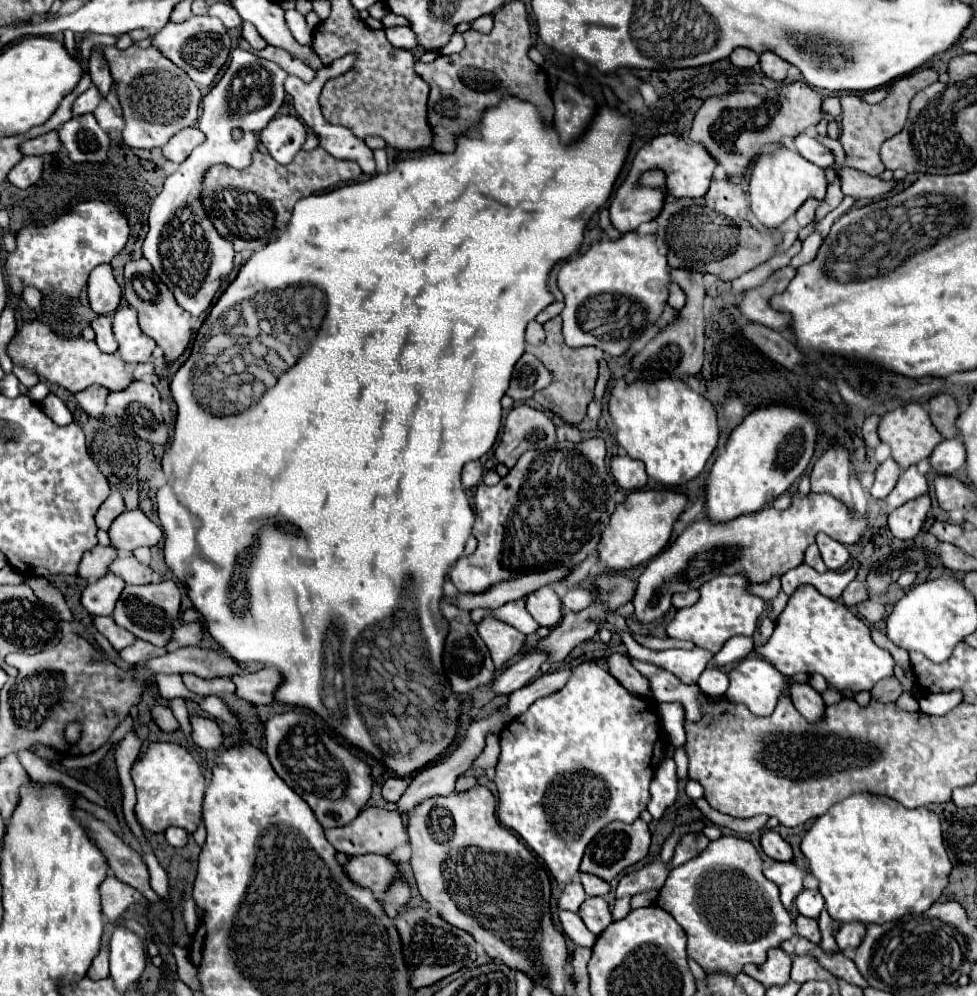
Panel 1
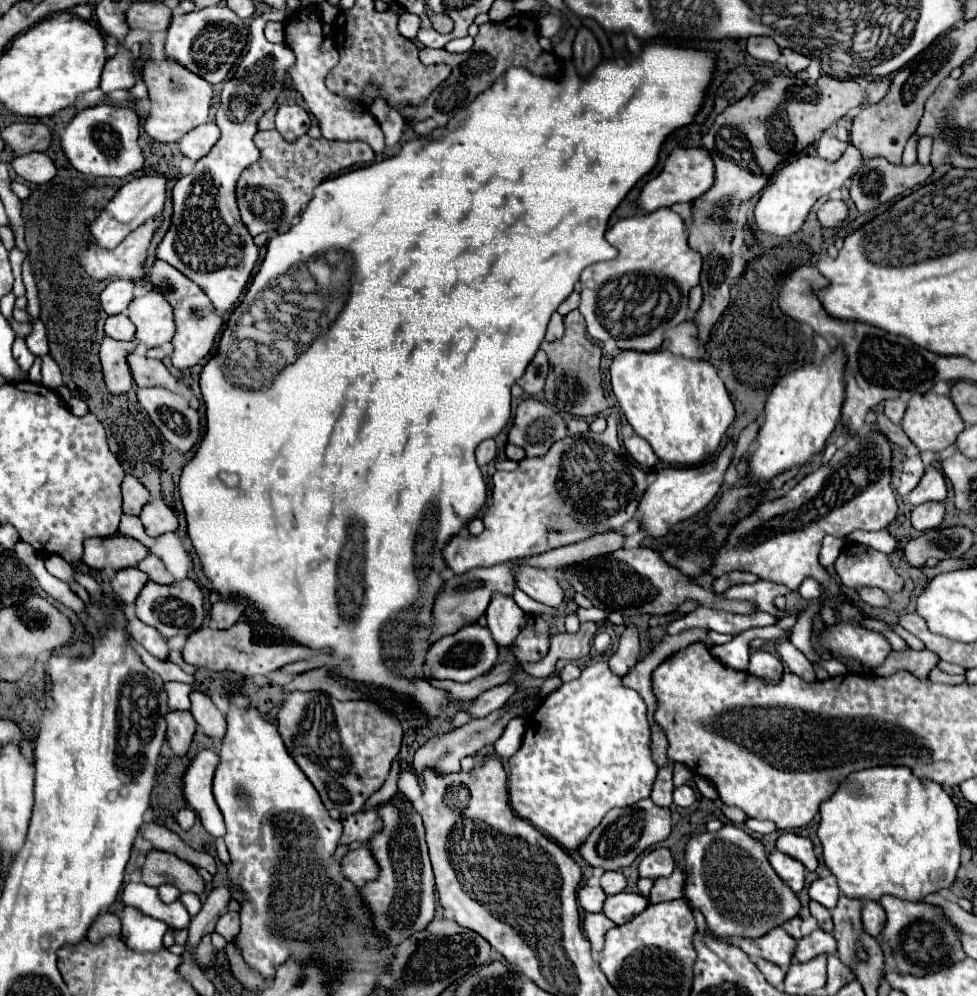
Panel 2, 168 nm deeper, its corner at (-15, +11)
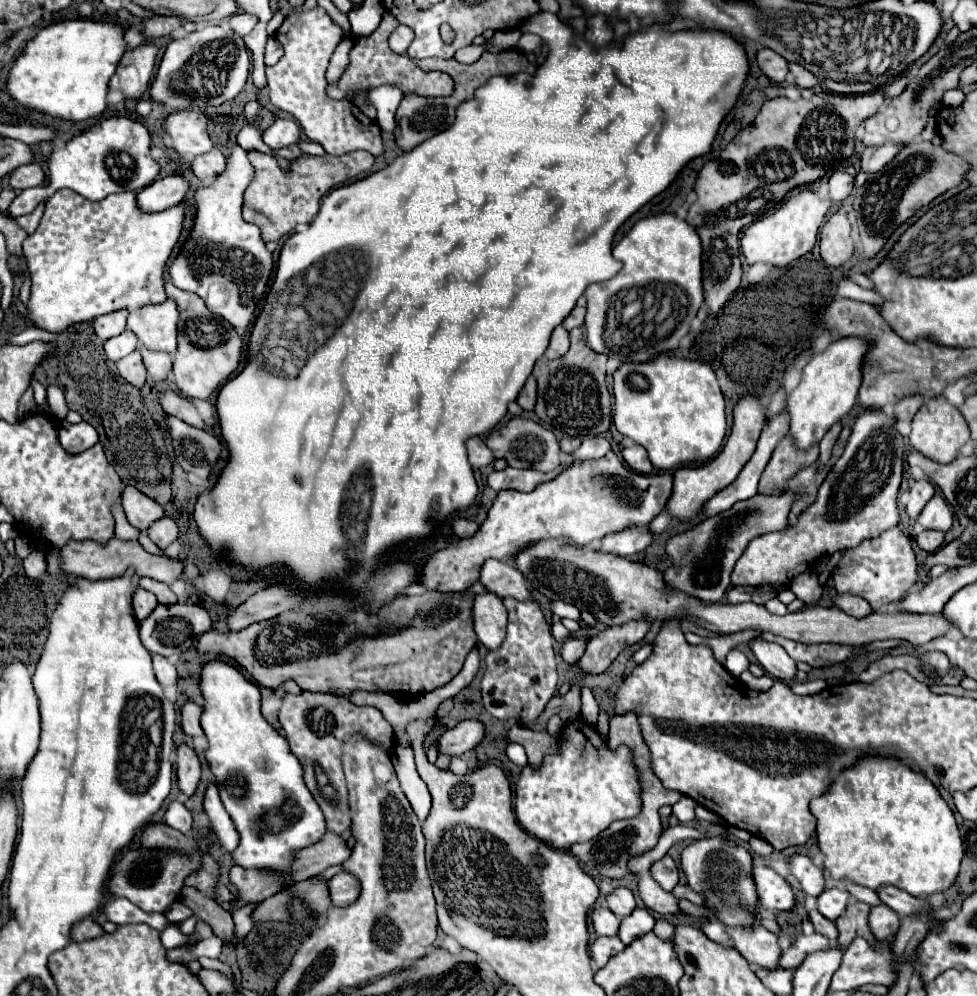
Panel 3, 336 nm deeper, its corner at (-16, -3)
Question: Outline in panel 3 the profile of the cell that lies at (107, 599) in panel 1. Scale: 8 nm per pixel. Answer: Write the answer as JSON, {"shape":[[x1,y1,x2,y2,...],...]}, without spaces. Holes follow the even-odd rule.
{"shape":[[136,588,132,594,132,606,134,606,134,616,142,622,158,606,158,600,152,592,144,588]]}

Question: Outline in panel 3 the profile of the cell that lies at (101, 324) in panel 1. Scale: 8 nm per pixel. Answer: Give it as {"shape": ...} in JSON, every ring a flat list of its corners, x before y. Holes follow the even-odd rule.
{"shape":[[126,330,126,332,122,332,122,334,114,336,114,338,108,338,104,342,104,350,106,350,106,356,116,362,116,360,128,356,130,352,134,352,136,344,138,344,138,340,132,334,132,330]]}

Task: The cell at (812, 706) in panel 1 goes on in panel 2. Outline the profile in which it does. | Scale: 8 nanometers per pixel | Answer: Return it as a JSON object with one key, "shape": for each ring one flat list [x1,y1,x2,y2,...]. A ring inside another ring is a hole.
{"shape":[[779,640,779,642,775,642,775,650,777,650,779,660,783,662,783,666,785,666,789,672,801,676,801,678,807,680,807,682,813,682,813,680,815,680,811,662,791,644,791,640]]}

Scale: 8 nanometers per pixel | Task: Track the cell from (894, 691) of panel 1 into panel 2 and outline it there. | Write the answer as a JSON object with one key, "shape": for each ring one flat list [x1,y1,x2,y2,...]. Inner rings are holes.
{"shape":[[905,648,901,652,891,652,883,666,877,666,873,672,877,676,891,676,899,670,907,670,911,674,915,674,917,678,925,678,939,662,939,656,935,652,929,650,913,650,913,648]]}

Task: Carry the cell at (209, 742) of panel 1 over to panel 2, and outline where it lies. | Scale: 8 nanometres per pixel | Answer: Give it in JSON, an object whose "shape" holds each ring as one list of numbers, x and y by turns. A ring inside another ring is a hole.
{"shape":[[191,692,191,714,209,738,223,738,225,718,207,694]]}

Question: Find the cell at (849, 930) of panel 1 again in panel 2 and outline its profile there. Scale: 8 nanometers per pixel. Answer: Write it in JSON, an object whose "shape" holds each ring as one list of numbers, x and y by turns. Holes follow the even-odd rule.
{"shape":[[865,902,863,906,863,926,865,930,871,934,871,936,879,936,883,926,887,922,887,916,885,916,885,910,879,902]]}

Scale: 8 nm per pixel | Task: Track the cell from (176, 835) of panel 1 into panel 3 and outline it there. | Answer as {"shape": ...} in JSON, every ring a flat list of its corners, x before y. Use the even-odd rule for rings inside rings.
{"shape":[[180,800,170,802,164,820,166,820,166,824,170,828,174,828,174,830,178,830,182,834,188,834,192,830,192,816,190,816,188,808]]}

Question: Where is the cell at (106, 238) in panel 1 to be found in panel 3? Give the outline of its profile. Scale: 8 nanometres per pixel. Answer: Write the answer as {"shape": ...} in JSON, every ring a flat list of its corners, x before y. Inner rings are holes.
{"shape":[[168,176,162,180,156,180,152,184,148,184,146,188,142,188,136,194,136,202,138,208,146,214,154,214,154,212,164,212,176,204,182,202,184,194,188,192,188,180,184,180,182,176]]}

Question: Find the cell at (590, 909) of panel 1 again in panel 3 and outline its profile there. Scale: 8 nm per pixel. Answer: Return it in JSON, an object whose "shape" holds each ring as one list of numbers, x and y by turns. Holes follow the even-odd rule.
{"shape":[[636,908,632,914,628,914,628,916,622,918,620,930,618,930,618,938,624,944,630,944,638,936,644,936,646,932,650,932,652,926,654,926,652,912,646,910,646,908]]}

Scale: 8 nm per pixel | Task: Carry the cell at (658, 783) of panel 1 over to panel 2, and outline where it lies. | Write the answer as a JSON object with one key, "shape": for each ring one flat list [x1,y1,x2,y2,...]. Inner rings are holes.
{"shape":[[685,784,673,792,673,802,675,802,677,806,681,806,681,808,689,808,697,798,699,798,699,796,693,792,693,788,689,788,689,786,685,786]]}

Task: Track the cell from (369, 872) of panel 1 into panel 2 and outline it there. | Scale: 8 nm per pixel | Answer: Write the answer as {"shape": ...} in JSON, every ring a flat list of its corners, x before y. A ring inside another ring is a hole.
{"shape":[[361,846,357,850,351,850,341,860,341,870,347,880,351,880,355,886,365,886,367,882,375,880,379,874,379,866,371,856,371,850,367,846]]}

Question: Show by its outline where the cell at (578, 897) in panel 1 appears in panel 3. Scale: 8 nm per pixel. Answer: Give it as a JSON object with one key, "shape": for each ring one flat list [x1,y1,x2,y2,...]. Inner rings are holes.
{"shape":[[600,906,592,910,592,924,598,936,614,936,618,934,618,926,620,926,620,918,616,914,612,914,608,908]]}

